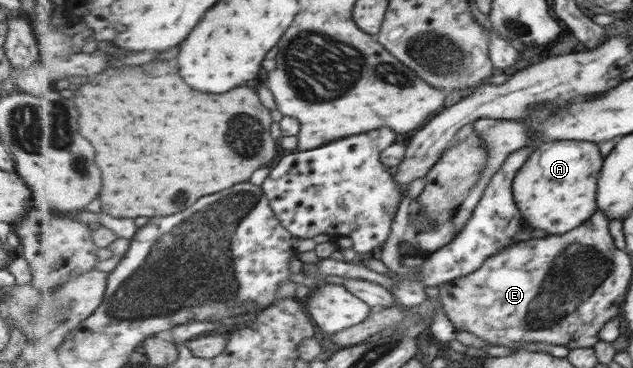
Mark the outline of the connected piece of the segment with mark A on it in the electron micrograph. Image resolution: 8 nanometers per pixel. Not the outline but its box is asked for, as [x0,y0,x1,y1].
[513,141,603,233]

